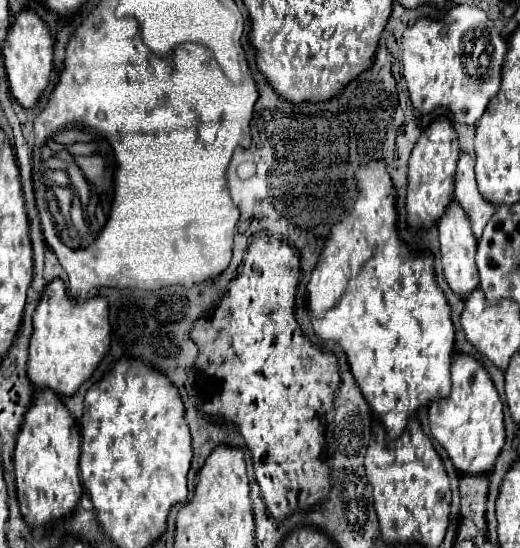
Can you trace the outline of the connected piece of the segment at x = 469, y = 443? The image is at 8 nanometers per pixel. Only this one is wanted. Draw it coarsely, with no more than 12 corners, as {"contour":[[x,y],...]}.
{"contour":[[452,355],[434,439],[460,473],[494,467],[504,415],[480,361]]}

